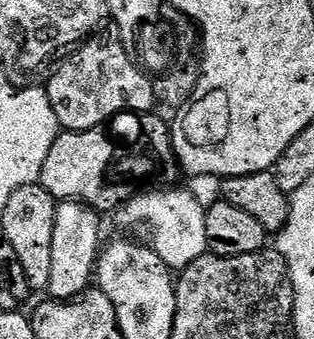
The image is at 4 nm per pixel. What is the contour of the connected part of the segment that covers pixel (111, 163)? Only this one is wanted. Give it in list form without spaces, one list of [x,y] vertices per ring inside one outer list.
[[[125,113],[116,116],[114,122],[107,129],[95,131],[64,131],[50,145],[50,153],[42,164],[40,186],[46,189],[57,201],[73,199],[79,203],[86,203],[95,211],[101,213],[115,212],[122,203],[128,203],[135,195],[139,195],[156,179],[160,171],[159,186],[172,189],[182,176],[182,168],[176,162],[176,154],[172,148],[172,132],[169,120],[159,119],[156,113]]]

